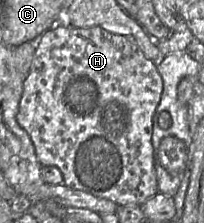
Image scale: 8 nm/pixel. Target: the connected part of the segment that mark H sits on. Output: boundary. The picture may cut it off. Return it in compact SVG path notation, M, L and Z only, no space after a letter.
M56 24L40 37L36 45L30 70L24 79L23 93L16 119L21 128L29 135L39 163L43 166L57 167L62 173L65 186L110 200L118 206L141 206L158 193L151 136L153 116L161 98L162 88L163 83L157 72L156 63L144 57L131 37L114 35L101 27L74 29Z

